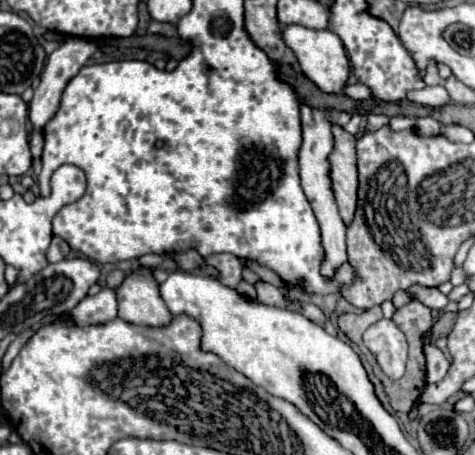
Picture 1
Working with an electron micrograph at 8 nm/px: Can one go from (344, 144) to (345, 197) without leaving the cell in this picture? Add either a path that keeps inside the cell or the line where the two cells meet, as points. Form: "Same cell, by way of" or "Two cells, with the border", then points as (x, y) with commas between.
Same cell, by way of (348, 198)

